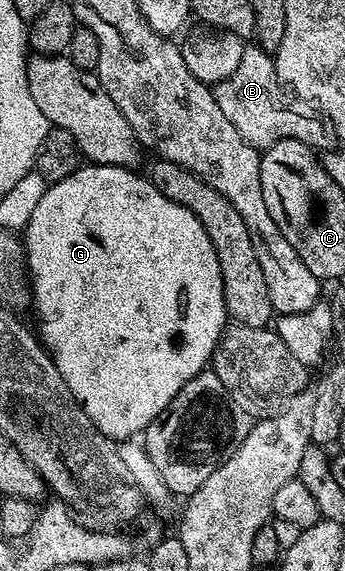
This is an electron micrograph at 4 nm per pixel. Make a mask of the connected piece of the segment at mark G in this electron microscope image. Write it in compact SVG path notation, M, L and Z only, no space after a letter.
M82 165L77 168L75 173L71 173L71 177L63 177L63 181L58 183L50 183L46 186L43 197L39 197L39 201L35 205L35 213L31 213L31 221L23 228L23 242L25 245L25 258L27 260L27 271L31 276L31 299L33 295L33 307L37 310L37 319L41 322L41 331L39 330L39 338L53 359L53 364L59 369L59 373L63 377L63 381L67 381L67 389L71 389L71 393L79 401L79 405L87 413L87 417L91 417L91 421L111 440L129 441L134 437L140 436L149 428L151 421L155 421L155 417L159 417L163 413L163 409L167 409L167 405L171 405L171 401L175 397L175 393L179 393L179 389L183 389L183 385L187 381L191 381L191 377L195 377L200 371L206 370L210 366L213 351L217 348L217 342L220 341L221 335L225 332L227 326L227 312L225 309L225 286L223 285L223 273L219 269L219 257L215 253L215 245L211 245L211 237L207 237L207 229L203 229L203 225L199 221L199 217L195 213L191 213L191 209L187 209L183 205L179 205L175 201L171 201L167 197L163 197L163 193L159 193L159 189L155 189L155 185L144 175L137 175L136 170L128 167L103 167L100 165Z

